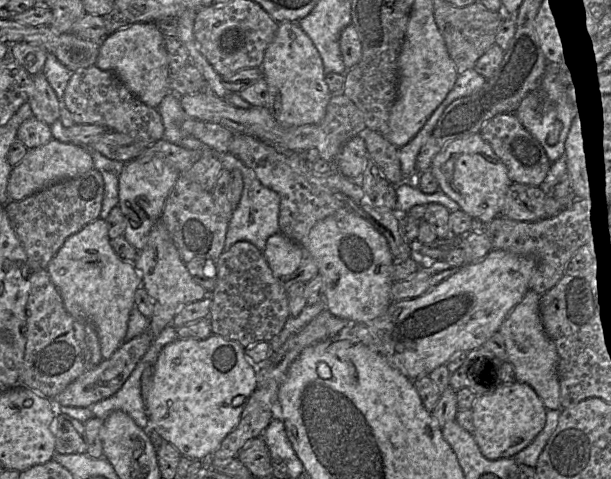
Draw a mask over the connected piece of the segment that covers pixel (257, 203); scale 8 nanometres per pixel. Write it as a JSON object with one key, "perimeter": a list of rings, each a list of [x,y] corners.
{"perimeter":[[[185,136],[181,141],[180,147],[189,150],[201,151],[203,154],[215,154],[221,162],[224,169],[228,171],[239,170],[243,178],[243,191],[238,206],[232,210],[232,216],[229,221],[229,227],[226,234],[224,251],[228,251],[236,242],[246,241],[255,245],[261,252],[265,250],[267,239],[280,233],[279,213],[280,213],[280,197],[273,190],[263,186],[254,171],[248,168],[240,159],[233,154],[216,153],[203,144],[201,141],[191,136]]]}

